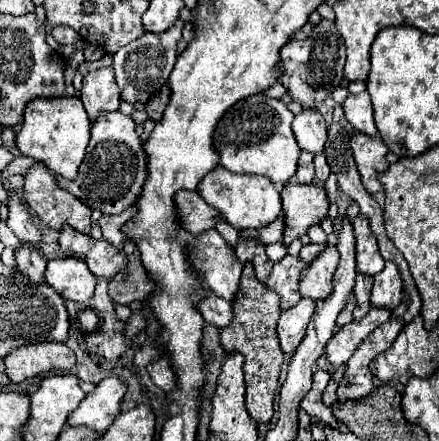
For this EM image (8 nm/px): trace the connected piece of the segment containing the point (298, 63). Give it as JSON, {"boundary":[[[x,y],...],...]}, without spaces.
{"boundary":[[[319,22],[313,28],[311,38],[307,40],[291,40],[281,50],[281,66],[283,76],[279,82],[285,86],[287,94],[299,102],[303,108],[319,106],[327,94],[331,94],[343,80],[343,64],[345,64],[345,46],[339,30],[333,22]]]}

